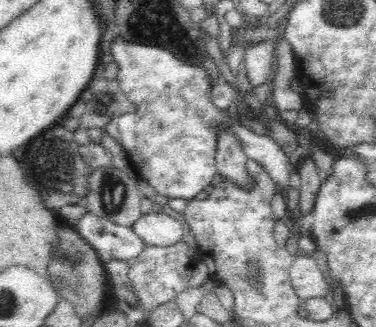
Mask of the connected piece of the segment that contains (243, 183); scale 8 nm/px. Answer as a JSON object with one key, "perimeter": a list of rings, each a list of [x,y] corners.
{"perimeter":[[[222,128],[217,133],[216,149],[217,173],[223,176],[226,182],[232,182],[246,190],[253,190],[256,182],[246,170],[248,157],[230,128]]]}

